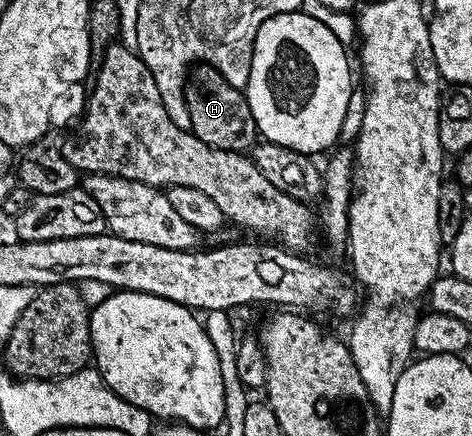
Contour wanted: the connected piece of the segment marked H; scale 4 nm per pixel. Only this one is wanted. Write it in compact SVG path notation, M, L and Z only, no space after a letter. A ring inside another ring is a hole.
M198 65L189 72L186 80L186 104L190 130L200 141L221 151L246 153L259 142L258 126L243 88L233 87L216 68Z

